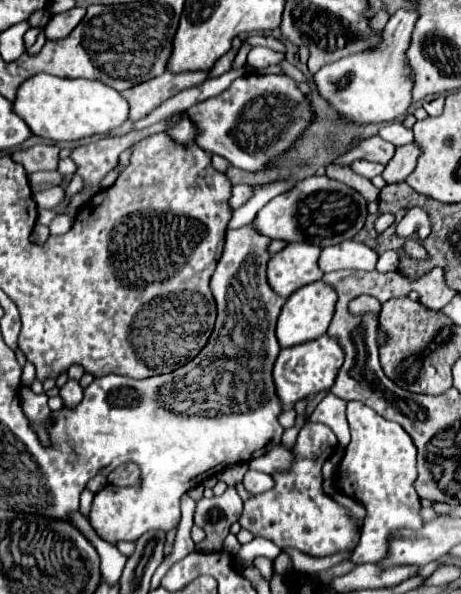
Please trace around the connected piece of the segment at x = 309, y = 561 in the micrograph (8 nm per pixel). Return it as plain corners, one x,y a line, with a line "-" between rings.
286,549
286,553
290,555
294,569
300,571
300,573
312,573
312,571
318,571
318,569
328,569
328,567
334,567
336,563
340,563
342,559
350,557
350,553
338,553
338,555
316,559
316,557
308,557
308,555
294,551
294,549

